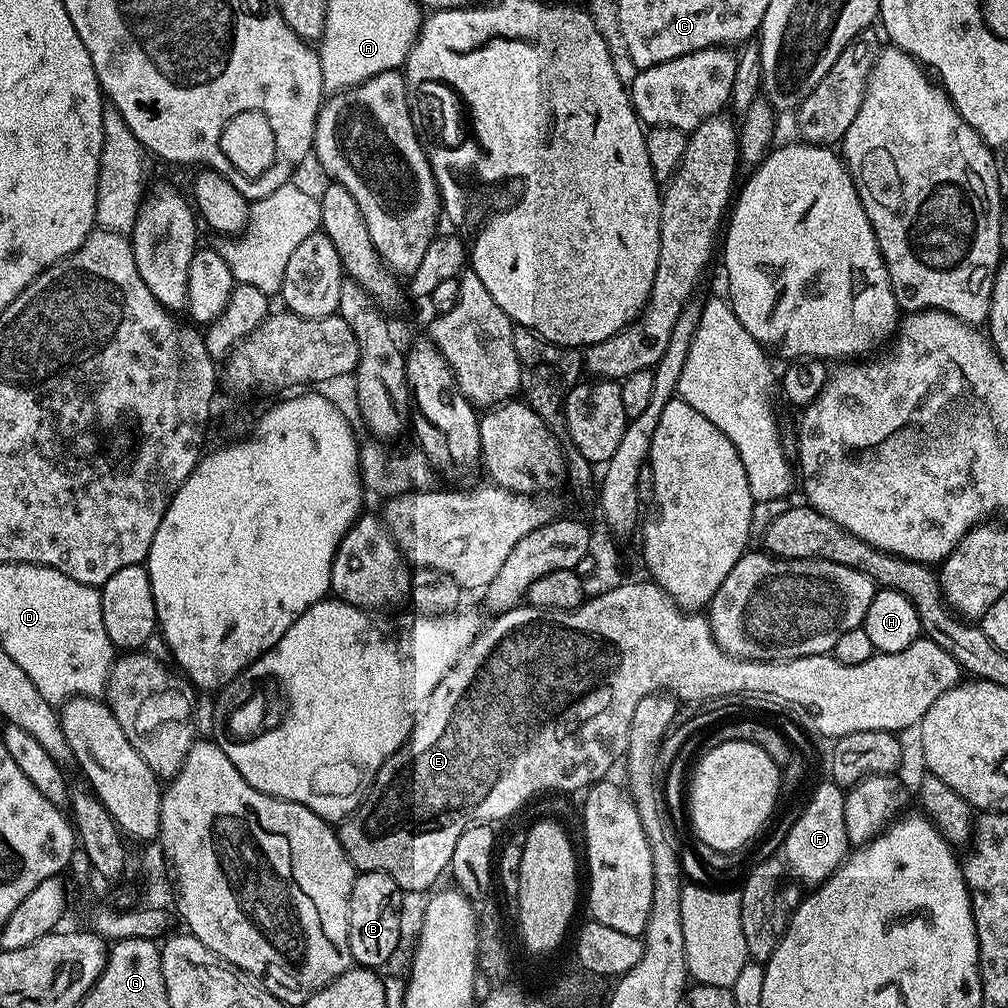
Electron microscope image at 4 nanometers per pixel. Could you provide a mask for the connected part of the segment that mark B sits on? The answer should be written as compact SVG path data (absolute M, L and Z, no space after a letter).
M361 872L350 894L350 954L359 967L380 970L400 944L400 888L381 872Z

